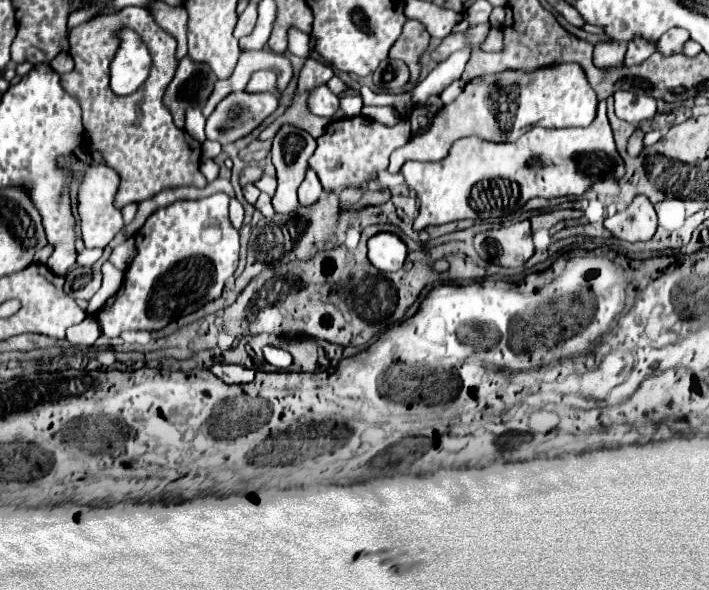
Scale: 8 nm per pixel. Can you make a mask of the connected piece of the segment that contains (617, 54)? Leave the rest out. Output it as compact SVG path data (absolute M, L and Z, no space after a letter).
M614 41L600 43L594 47L594 65L604 71L616 69L624 63L624 53L626 53L624 43L614 43Z

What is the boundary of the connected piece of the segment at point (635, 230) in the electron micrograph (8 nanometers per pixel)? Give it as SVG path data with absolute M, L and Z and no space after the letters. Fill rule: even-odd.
M636 197L624 211L604 221L604 227L622 241L650 241L656 233L656 211L648 197Z

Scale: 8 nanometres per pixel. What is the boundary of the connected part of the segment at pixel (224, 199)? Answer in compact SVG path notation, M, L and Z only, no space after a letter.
M214 193L196 201L176 201L148 219L134 235L138 253L120 291L98 311L104 337L120 337L124 331L158 331L222 295L240 259L240 233L230 223L228 203L228 195Z

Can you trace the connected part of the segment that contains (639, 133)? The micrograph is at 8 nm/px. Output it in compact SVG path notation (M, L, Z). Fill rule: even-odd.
M636 129L634 135L632 135L630 141L628 141L628 153L630 153L632 157L636 157L636 155L640 155L642 149L644 149L644 131L642 131L642 129Z

